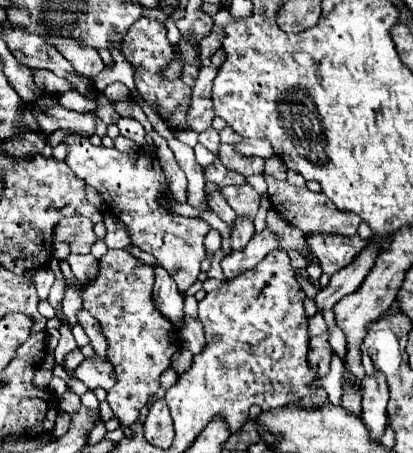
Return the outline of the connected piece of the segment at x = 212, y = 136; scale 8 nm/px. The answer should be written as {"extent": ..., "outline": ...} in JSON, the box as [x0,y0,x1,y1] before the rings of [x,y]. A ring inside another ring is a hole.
{"extent":[199,127,221,155],"outline":[[[211,127],[211,129],[207,129],[207,131],[203,131],[203,133],[199,133],[199,143],[201,145],[205,145],[209,151],[213,151],[215,155],[219,155],[219,145],[221,145],[221,141],[219,141],[219,133]]]}

